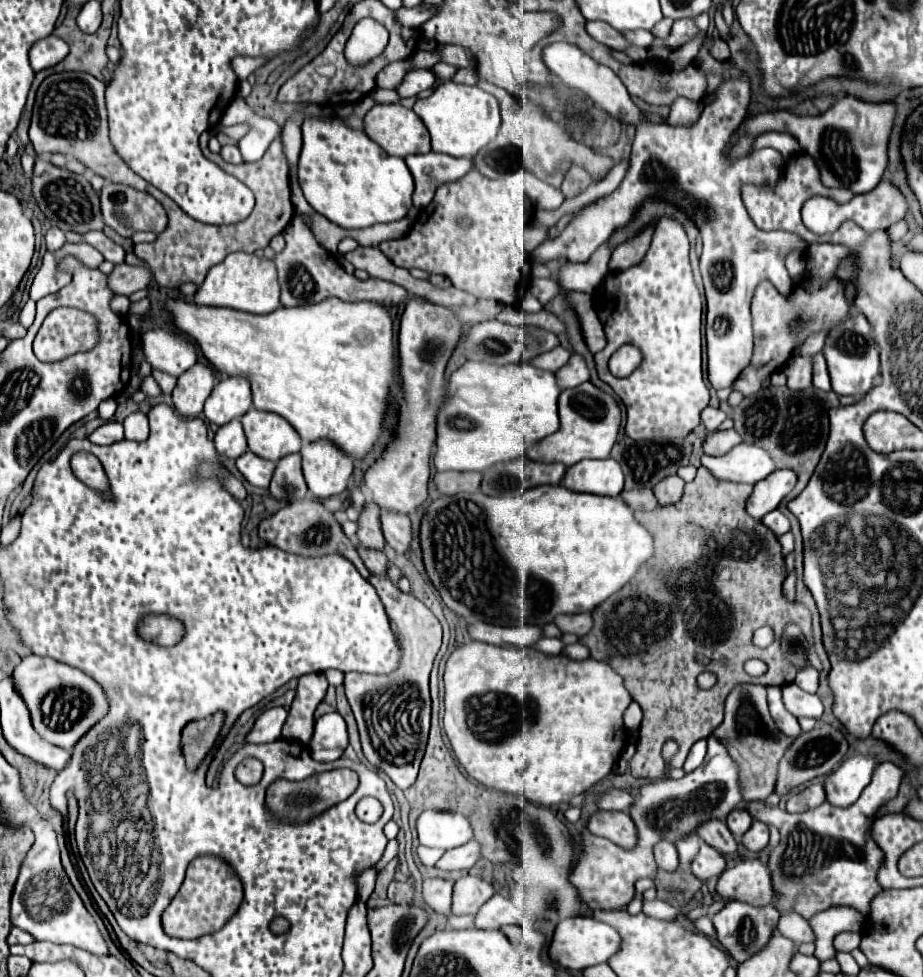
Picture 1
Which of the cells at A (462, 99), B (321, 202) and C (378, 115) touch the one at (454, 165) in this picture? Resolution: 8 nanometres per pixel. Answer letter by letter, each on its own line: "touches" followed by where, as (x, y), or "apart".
A: touches (450, 155)
B: touches (413, 180)
C: touches (417, 153)

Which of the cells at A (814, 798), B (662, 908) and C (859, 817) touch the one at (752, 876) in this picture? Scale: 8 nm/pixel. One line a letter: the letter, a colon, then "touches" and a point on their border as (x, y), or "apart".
A: apart
B: apart
C: touches (771, 881)

